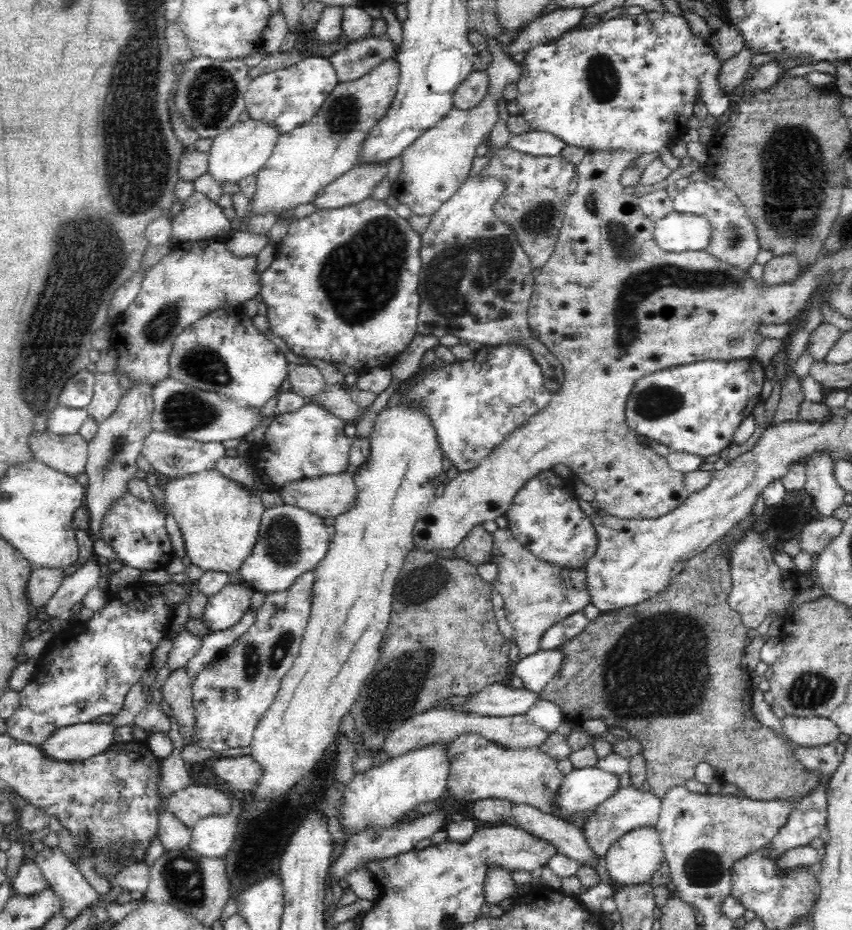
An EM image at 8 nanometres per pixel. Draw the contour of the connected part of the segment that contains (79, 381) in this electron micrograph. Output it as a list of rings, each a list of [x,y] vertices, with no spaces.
[[[88,368],[79,370],[63,387],[59,404],[67,408],[87,409],[94,394],[95,376]]]

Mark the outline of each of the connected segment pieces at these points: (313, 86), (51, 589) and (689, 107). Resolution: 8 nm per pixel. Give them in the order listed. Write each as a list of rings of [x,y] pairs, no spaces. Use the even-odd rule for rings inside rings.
[[[309,56],[286,68],[251,80],[244,97],[245,111],[251,119],[273,123],[278,135],[286,135],[294,131],[295,127],[310,122],[338,83],[337,74],[327,58]]]
[[[33,568],[28,580],[28,601],[37,609],[45,605],[58,590],[65,575],[62,569]]]
[[[644,11],[638,15],[627,15],[613,17],[605,22],[595,22],[588,29],[574,28],[574,32],[565,32],[559,35],[556,42],[552,44],[542,43],[532,47],[525,53],[523,58],[522,78],[518,80],[516,102],[521,114],[531,125],[533,130],[546,132],[556,136],[567,147],[577,148],[582,152],[594,151],[622,151],[635,152],[639,155],[654,154],[656,159],[666,166],[666,169],[674,171],[680,168],[680,160],[672,156],[671,148],[675,146],[687,131],[690,118],[695,116],[698,122],[704,122],[708,116],[716,118],[728,110],[731,102],[731,94],[726,93],[720,87],[720,70],[724,66],[725,60],[718,59],[718,51],[707,42],[710,36],[710,27],[700,16],[693,12],[683,12],[679,15],[672,15],[669,12],[662,11]]]

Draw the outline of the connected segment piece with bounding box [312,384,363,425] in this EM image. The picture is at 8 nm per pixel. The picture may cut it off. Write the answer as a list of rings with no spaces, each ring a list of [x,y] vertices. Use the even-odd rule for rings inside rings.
[[[327,384],[312,403],[336,415],[345,424],[356,425],[363,416],[363,409],[354,402],[349,391],[338,384]]]

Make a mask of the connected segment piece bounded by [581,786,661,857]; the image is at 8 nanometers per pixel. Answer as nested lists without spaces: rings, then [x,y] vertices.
[[[628,786],[618,789],[593,810],[594,814],[583,821],[581,828],[592,852],[603,857],[608,847],[626,832],[643,826],[655,826],[661,811],[661,800],[652,792]]]

